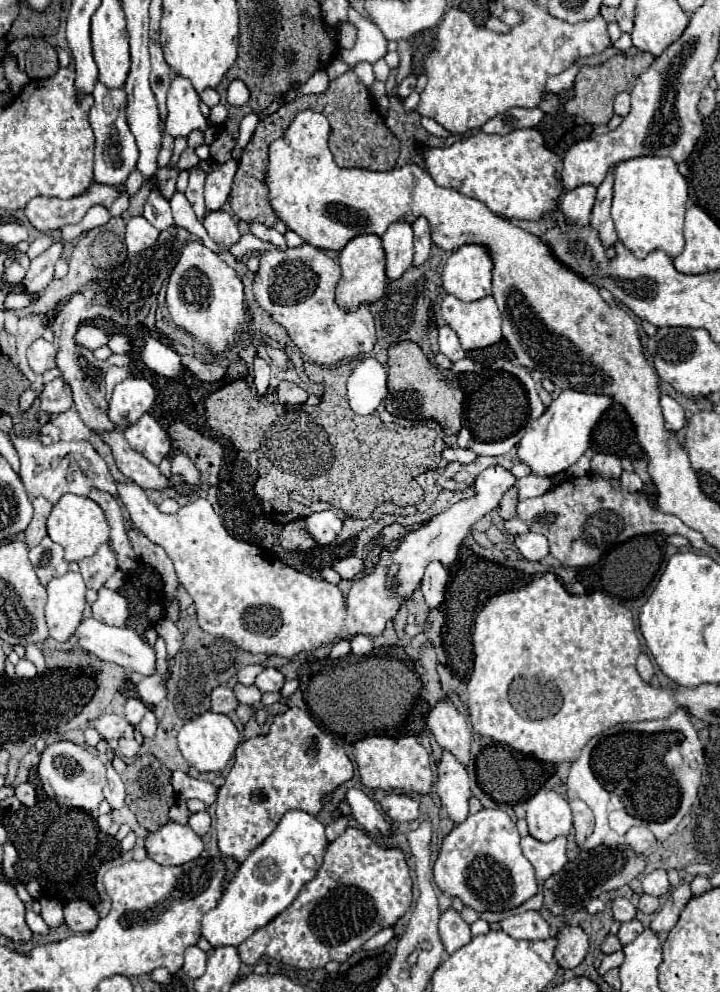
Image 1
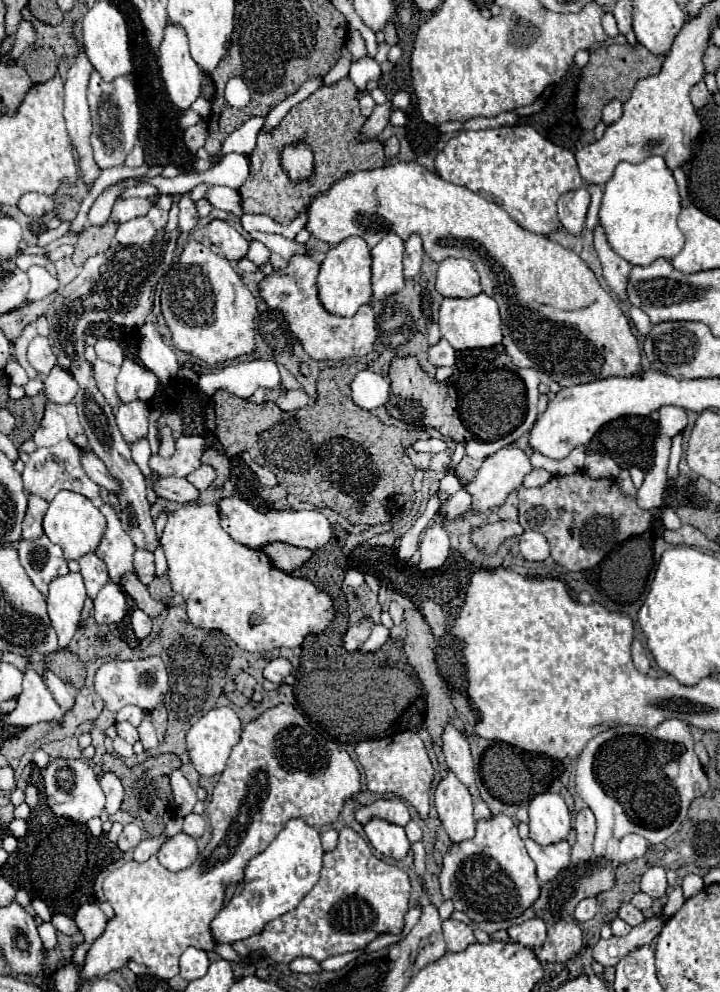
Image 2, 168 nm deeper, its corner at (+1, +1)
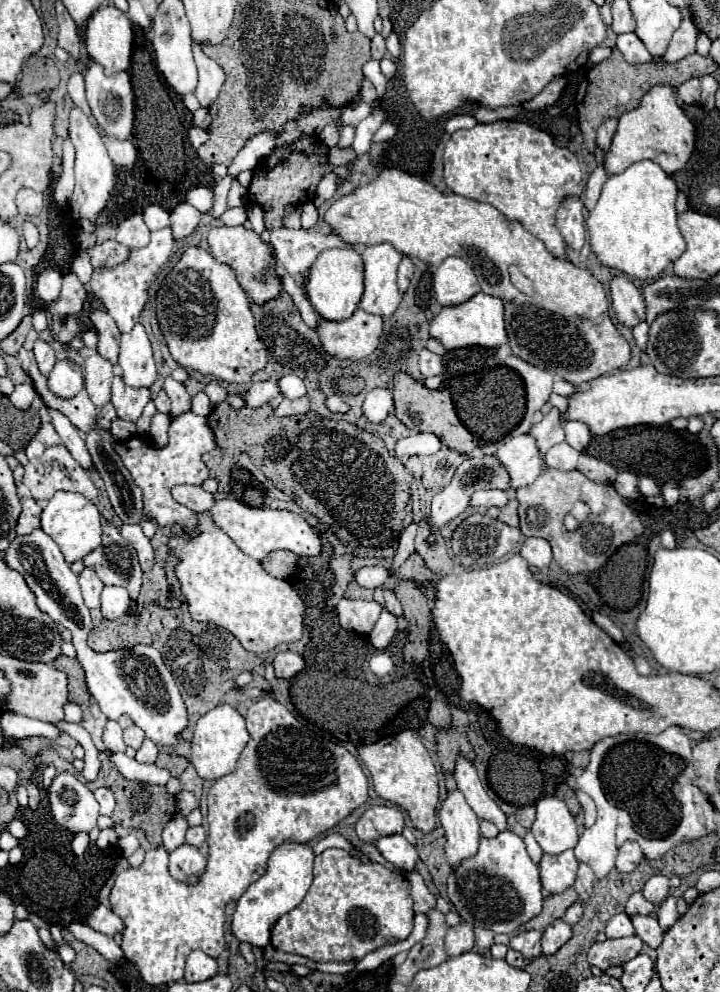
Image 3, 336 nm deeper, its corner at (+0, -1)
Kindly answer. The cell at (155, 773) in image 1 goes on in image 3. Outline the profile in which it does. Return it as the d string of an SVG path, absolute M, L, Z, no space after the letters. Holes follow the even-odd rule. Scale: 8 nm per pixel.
M99 755L101 757L101 771L97 781L87 783L89 789L97 789L97 787L109 787L115 795L115 811L111 815L111 819L117 825L123 825L127 829L141 829L145 831L147 839L153 845L161 845L161 831L165 829L165 825L173 819L175 815L175 797L169 795L165 791L165 787L161 785L149 785L149 783L137 783L137 781L129 781L123 779L123 775L119 775L119 771L115 771L115 765L107 759L107 755Z

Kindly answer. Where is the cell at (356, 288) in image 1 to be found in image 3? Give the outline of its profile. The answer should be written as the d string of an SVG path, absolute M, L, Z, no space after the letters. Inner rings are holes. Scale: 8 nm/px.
M327 249L321 251L315 263L309 269L307 281L307 297L311 307L317 311L319 317L327 321L343 321L353 315L363 295L363 259L353 249Z

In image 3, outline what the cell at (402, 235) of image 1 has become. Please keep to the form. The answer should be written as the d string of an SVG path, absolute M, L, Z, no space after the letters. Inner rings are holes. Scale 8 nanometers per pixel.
M389 243L365 247L365 291L359 301L359 309L381 317L389 317L395 313L403 297L397 289L399 261L401 253Z

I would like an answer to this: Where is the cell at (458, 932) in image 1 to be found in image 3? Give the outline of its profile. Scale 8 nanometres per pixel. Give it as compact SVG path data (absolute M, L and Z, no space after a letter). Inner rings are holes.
M461 921L459 925L449 927L449 931L445 935L445 951L447 951L449 957L463 955L463 953L471 951L473 945L475 945L475 935L473 935L471 925Z

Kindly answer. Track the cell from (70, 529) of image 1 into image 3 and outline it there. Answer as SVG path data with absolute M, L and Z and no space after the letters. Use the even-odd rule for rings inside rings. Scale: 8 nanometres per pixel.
M57 491L41 515L41 529L59 545L67 563L75 563L101 543L101 515L97 507L79 493Z

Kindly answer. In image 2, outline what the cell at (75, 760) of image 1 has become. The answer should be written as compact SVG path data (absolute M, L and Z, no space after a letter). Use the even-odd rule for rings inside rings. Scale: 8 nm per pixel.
M58 757L46 765L42 779L44 779L46 795L48 795L48 805L56 815L78 821L78 823L86 823L88 819L98 817L102 813L106 797L104 797L100 783L98 783L98 775L90 763L84 763L82 759Z

